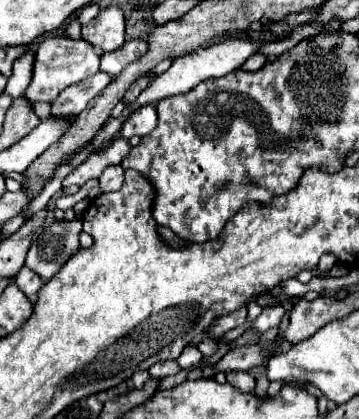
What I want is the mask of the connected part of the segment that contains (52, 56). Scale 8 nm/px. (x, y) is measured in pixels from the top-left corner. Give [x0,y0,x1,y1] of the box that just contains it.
[24,37,100,103]

